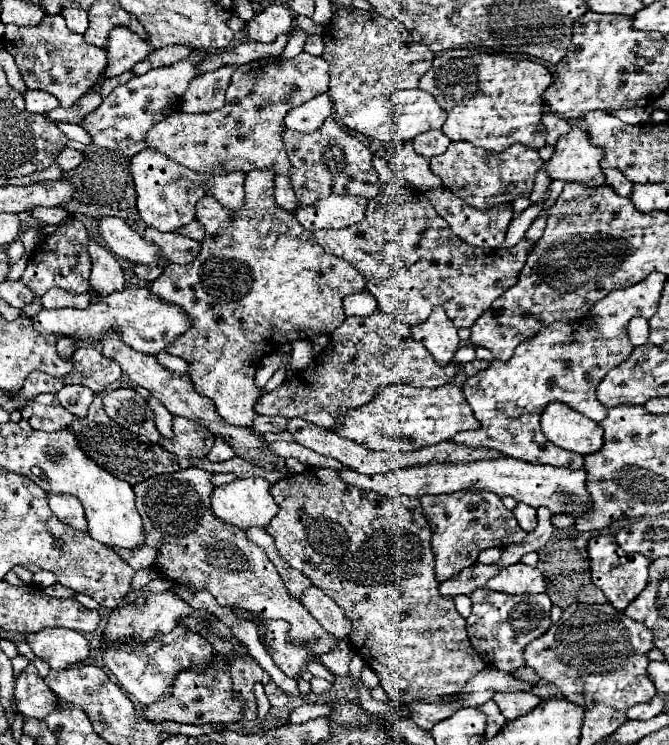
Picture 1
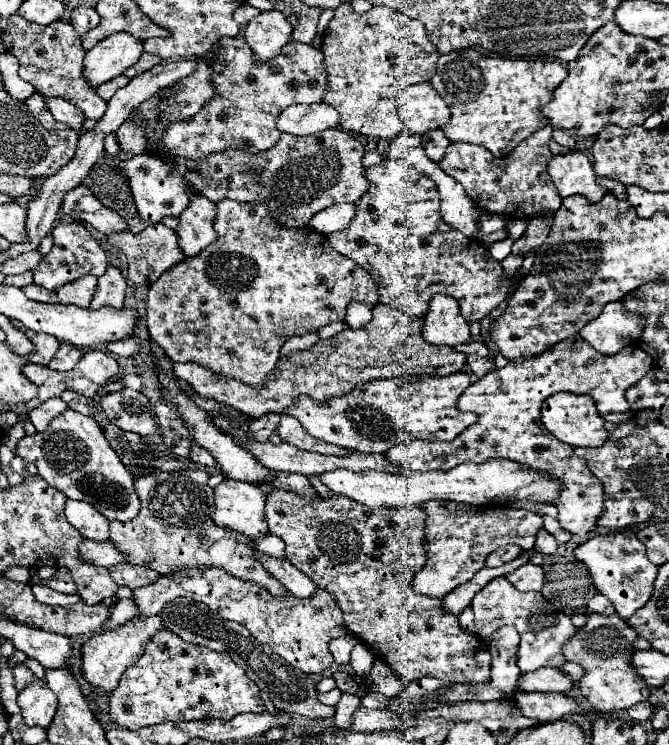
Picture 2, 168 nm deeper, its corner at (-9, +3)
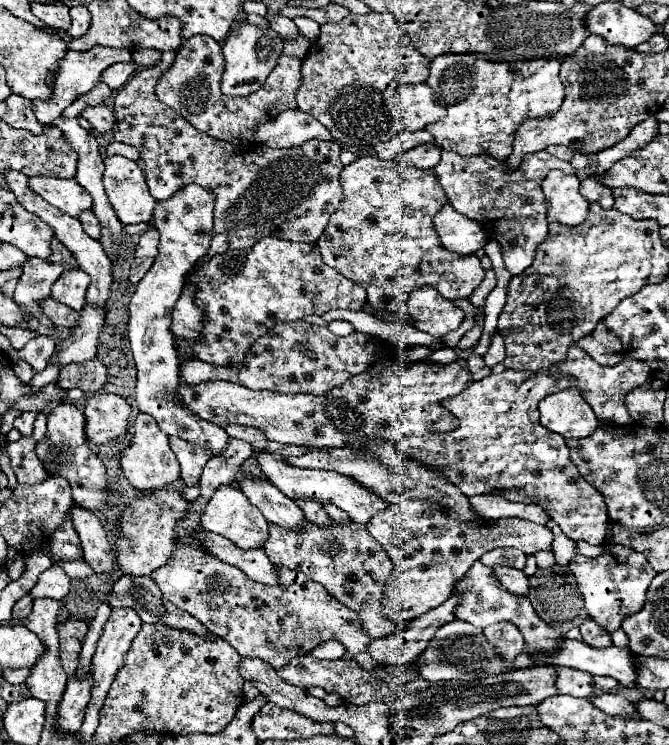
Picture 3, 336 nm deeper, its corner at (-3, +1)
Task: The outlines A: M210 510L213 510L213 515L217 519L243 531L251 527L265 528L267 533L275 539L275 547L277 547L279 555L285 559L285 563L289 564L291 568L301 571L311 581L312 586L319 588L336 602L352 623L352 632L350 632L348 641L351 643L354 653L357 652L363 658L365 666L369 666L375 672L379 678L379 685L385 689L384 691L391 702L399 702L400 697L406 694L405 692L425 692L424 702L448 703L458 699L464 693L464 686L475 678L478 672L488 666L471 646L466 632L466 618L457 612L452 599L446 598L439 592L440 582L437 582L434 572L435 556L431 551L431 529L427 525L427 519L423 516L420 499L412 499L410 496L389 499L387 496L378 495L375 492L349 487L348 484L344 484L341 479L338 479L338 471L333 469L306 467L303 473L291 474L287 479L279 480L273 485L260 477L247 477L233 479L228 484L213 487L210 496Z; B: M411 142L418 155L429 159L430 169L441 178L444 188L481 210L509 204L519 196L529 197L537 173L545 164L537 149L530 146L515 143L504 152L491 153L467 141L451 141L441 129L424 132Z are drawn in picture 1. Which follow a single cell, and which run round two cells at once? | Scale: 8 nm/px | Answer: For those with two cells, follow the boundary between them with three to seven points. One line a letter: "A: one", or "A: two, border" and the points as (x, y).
A: two, border (272, 485), (268, 491), (277, 506), (277, 510), (265, 527)
B: two, border (451, 141), (442, 153), (429, 159)

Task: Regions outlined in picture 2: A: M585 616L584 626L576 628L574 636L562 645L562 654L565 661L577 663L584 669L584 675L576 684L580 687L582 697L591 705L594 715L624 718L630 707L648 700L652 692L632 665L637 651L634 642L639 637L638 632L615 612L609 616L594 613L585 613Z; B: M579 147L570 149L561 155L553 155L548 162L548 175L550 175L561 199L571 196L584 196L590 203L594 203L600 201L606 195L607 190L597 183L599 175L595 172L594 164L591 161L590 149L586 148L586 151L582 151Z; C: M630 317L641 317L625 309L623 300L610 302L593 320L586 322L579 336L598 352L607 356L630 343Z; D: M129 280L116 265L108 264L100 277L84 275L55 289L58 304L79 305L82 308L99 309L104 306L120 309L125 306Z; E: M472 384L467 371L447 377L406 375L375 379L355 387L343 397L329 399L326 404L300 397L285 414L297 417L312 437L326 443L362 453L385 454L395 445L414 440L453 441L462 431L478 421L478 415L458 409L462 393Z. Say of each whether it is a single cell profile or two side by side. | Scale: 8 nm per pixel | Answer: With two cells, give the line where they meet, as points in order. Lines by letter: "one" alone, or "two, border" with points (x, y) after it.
A: one
B: one
C: one
D: two, border (97, 277), (93, 292), (89, 307)
E: one

